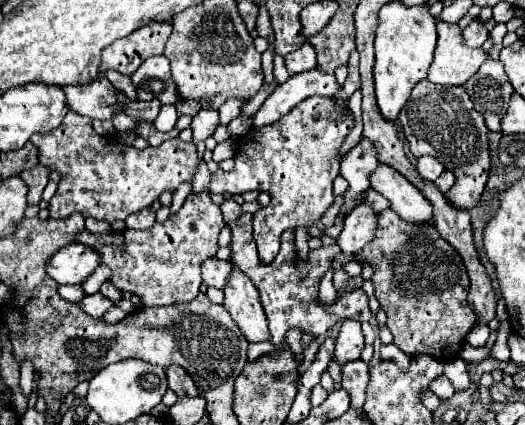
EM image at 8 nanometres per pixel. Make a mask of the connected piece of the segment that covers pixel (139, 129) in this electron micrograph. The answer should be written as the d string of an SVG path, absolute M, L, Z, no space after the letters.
M137 120L137 126L135 126L135 132L137 136L145 138L149 142L149 146L159 146L163 144L165 140L169 138L175 138L179 132L177 130L171 130L171 132L159 132L153 122L145 122L145 120Z

